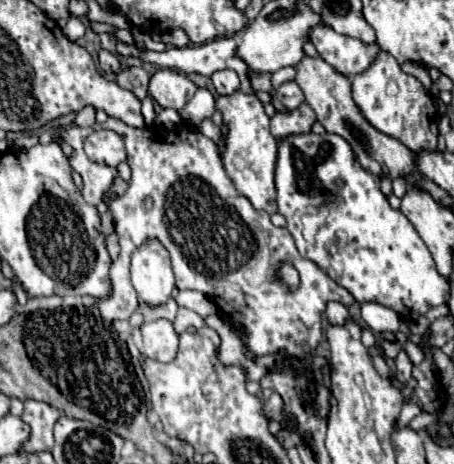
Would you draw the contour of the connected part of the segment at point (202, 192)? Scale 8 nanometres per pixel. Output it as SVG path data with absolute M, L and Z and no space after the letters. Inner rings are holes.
M108 118L104 124L94 124L90 128L74 128L74 124L69 123L43 131L40 136L63 134L74 149L75 155L68 158L68 162L72 170L82 176L82 196L88 204L100 204L104 192L118 176L116 168L100 166L86 158L83 143L92 128L110 128L122 136L128 154L126 160L132 170L128 190L108 204L120 242L120 254L110 268L112 296L104 298L98 306L106 322L128 320L130 314L138 310L136 290L130 282L130 256L152 238L158 238L168 250L178 290L198 290L212 298L220 314L244 334L248 352L254 356L278 350L284 350L290 356L304 356L322 340L322 312L326 302L338 300L344 306L354 302L346 288L330 280L330 276L312 260L298 254L286 228L276 228L272 224L270 240L270 230L264 230L260 224L270 222L270 216L256 210L244 196L238 196L238 190L222 166L216 144L190 126L176 132L162 132L156 126L138 130L116 118ZM286 258L300 272L300 288L296 292L288 292L274 280L276 264Z

